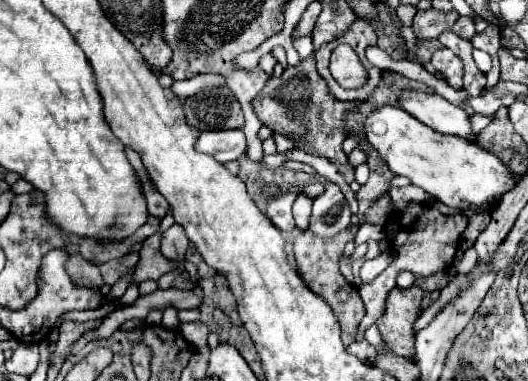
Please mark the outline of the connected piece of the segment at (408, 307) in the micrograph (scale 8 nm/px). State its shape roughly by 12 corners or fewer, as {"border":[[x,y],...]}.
{"border":[[394,289],[376,321],[384,343],[414,355],[414,323],[424,291]]}

